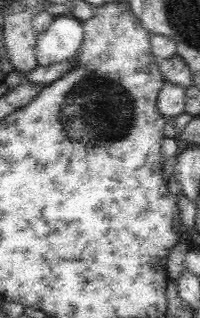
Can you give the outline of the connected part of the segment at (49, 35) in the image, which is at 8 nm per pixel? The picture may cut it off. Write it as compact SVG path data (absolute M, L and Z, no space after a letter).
M74 16L53 17L52 23L37 37L35 58L41 66L74 58L84 37L83 22Z

